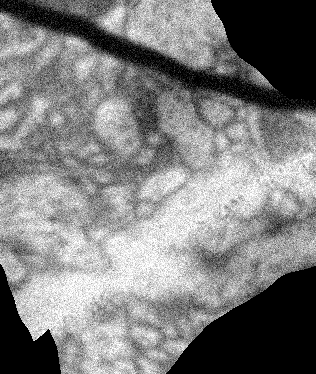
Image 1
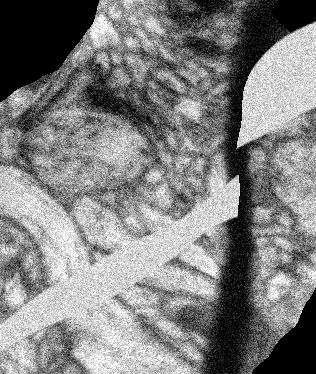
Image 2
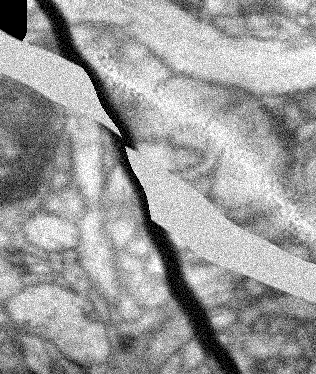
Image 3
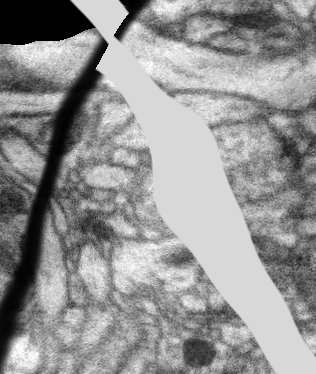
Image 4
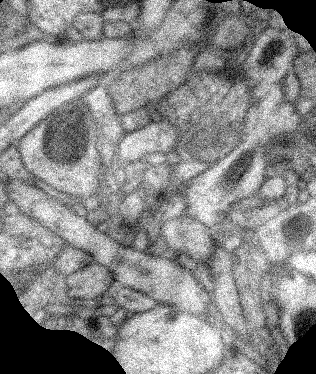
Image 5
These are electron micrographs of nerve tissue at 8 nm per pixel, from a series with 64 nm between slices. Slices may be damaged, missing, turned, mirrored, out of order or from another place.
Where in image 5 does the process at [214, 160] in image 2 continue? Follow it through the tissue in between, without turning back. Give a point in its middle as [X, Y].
[187, 234]

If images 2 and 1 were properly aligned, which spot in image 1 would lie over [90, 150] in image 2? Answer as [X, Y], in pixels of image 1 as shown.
[43, 211]

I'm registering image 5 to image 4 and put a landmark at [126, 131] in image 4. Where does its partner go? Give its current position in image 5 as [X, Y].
[115, 104]

